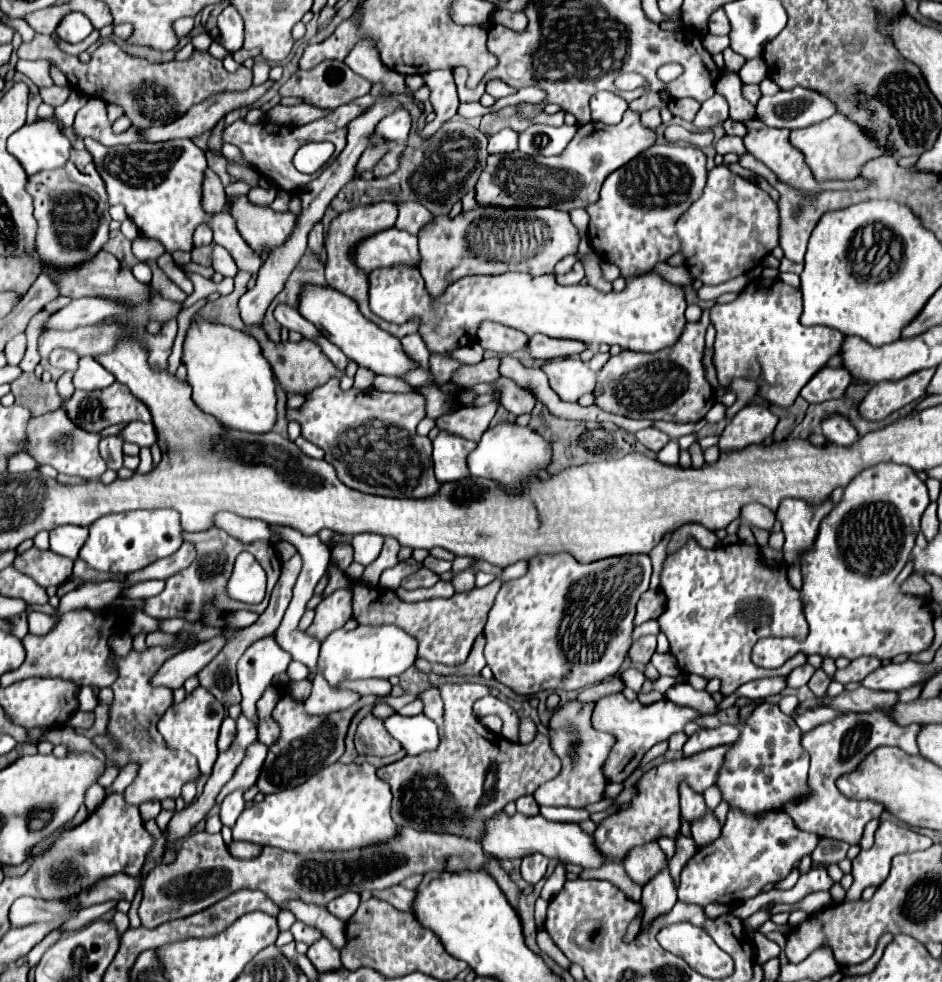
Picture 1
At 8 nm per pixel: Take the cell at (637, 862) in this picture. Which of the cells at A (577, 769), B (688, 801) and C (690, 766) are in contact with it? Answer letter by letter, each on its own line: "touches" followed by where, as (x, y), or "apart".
A: apart
B: apart
C: touches (637, 846)

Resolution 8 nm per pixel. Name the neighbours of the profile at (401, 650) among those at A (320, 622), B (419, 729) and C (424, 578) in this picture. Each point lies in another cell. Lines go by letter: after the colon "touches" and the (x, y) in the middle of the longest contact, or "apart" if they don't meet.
A: touches (332, 631)
B: apart
C: apart

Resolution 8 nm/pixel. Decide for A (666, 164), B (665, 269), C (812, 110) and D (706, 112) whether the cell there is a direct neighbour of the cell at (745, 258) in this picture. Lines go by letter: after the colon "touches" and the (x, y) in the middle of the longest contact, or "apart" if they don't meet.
A: touches (685, 211)
B: touches (688, 273)
C: apart
D: apart

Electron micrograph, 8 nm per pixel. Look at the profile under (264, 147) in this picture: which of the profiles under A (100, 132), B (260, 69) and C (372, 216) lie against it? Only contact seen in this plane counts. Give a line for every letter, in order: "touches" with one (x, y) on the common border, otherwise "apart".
A: apart
B: apart
C: apart

